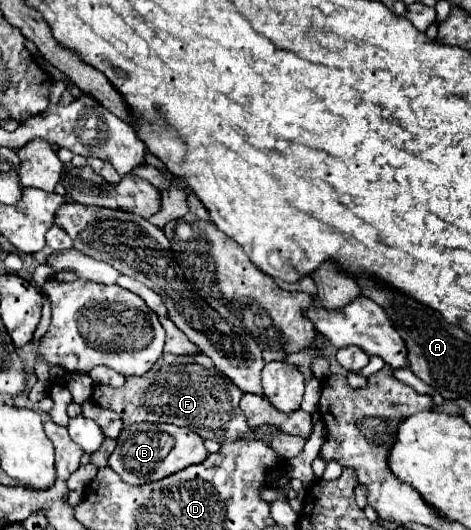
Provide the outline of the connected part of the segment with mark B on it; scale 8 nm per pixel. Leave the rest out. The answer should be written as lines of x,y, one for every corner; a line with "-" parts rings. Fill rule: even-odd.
136,423
124,427
116,441
118,445
108,457
108,467
116,471
130,485
160,481
172,473
178,473
180,469
198,465
208,457
202,437
196,435
194,431
188,431
188,427
176,427
176,425
154,427
152,423

